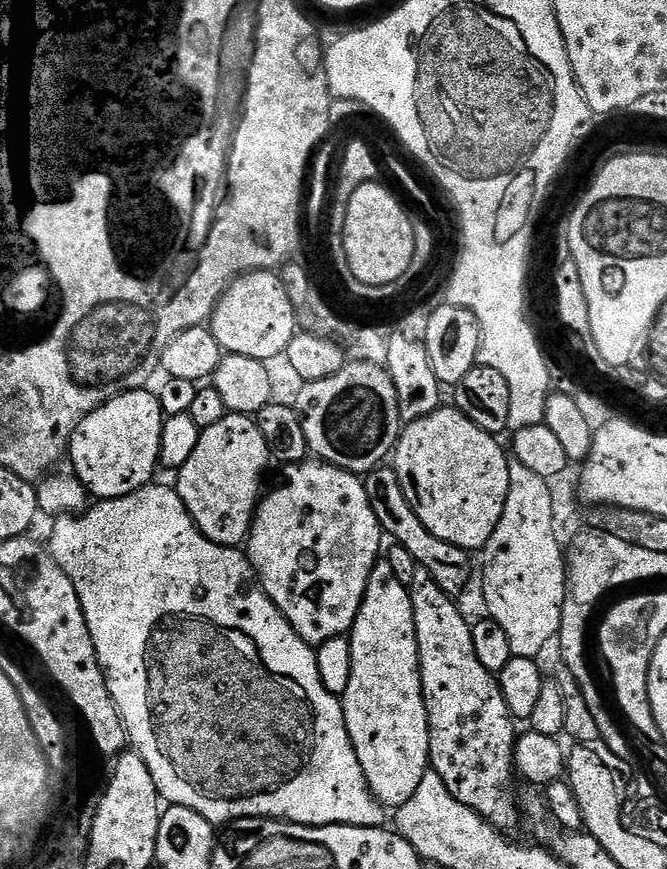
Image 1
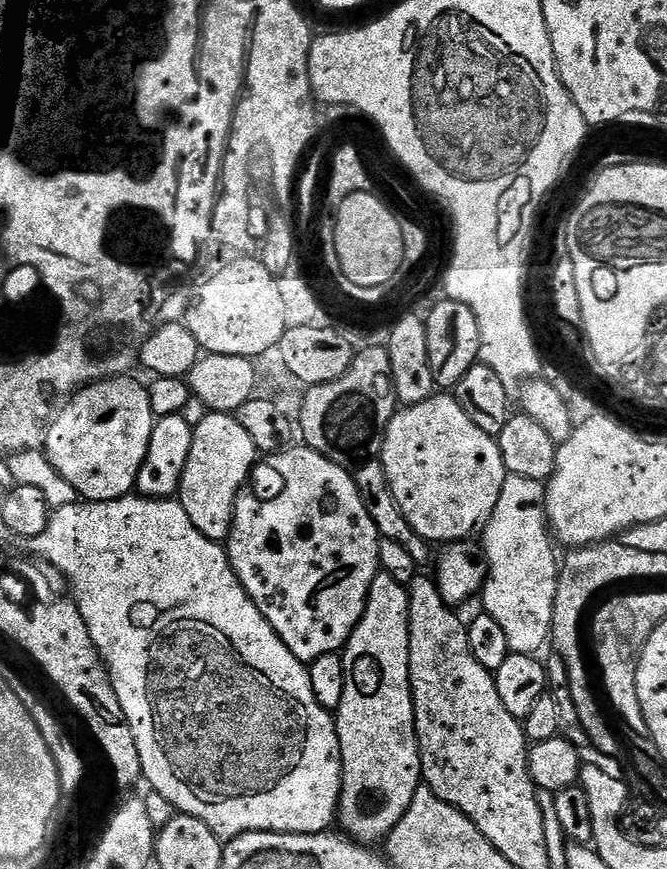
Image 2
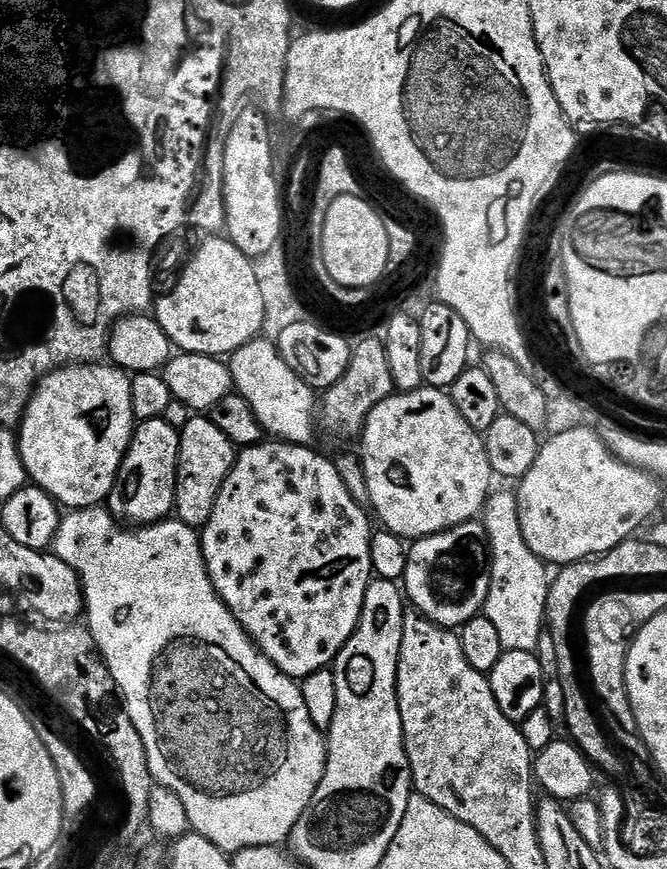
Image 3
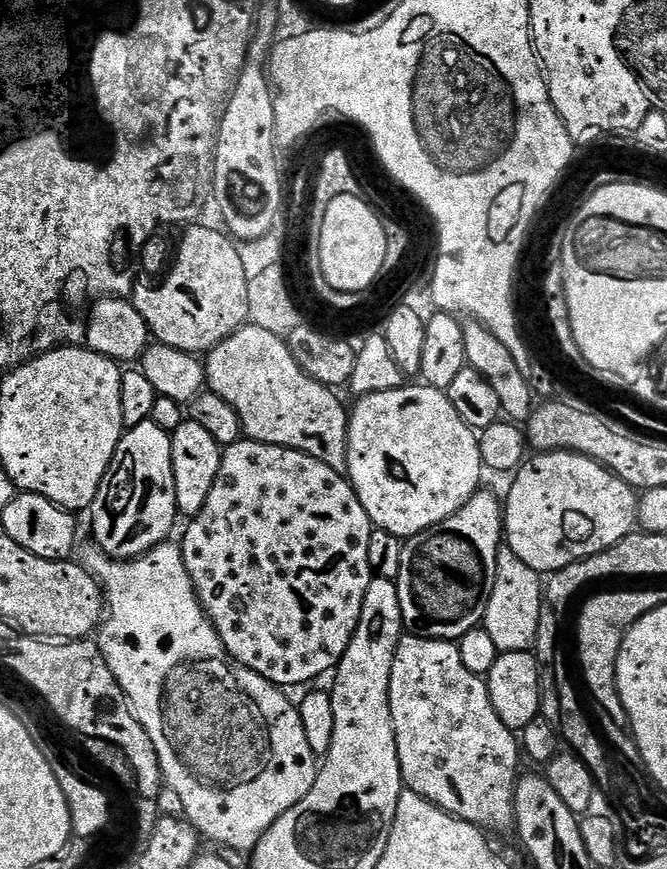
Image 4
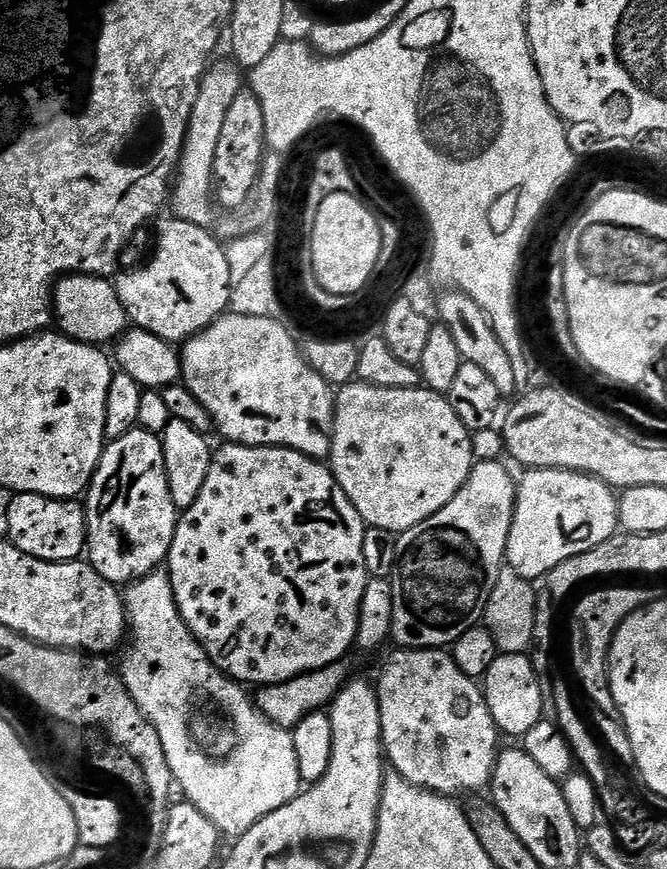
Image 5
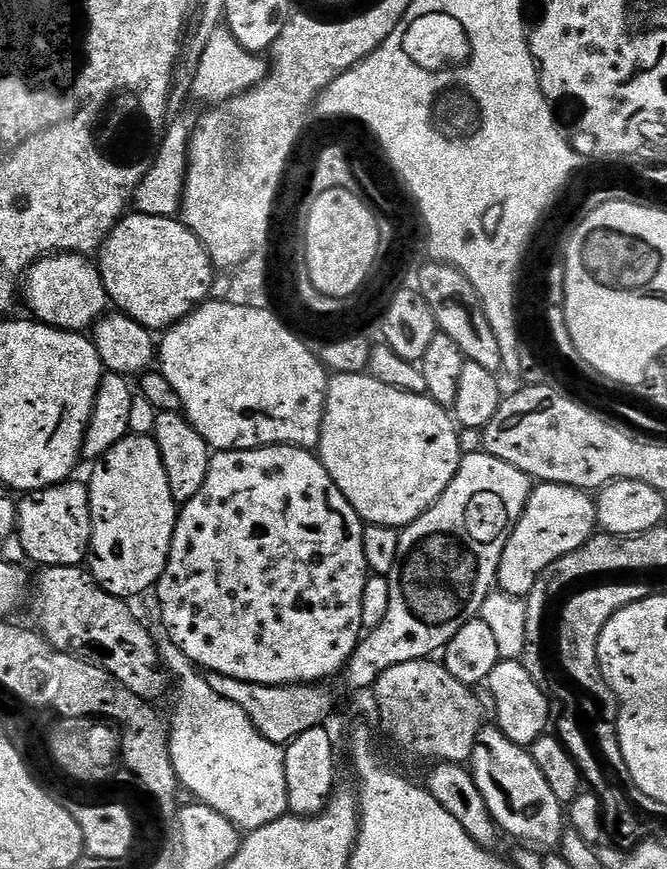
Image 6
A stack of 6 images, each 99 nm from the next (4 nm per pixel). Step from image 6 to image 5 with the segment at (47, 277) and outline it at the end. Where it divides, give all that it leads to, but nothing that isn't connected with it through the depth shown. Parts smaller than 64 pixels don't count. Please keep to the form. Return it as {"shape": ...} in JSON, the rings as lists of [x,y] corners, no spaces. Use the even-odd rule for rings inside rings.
{"shape":[[[69,274],[60,277],[52,290],[52,310],[58,328],[60,324],[59,331],[71,340],[81,340],[83,344],[111,345],[124,335],[130,324],[115,283],[103,276]]]}

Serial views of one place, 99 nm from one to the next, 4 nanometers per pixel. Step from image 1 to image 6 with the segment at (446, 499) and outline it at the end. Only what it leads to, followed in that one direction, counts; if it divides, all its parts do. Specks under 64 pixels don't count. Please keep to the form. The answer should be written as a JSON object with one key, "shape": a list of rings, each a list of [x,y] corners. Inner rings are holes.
{"shape":[[[367,371],[338,372],[328,381],[318,455],[326,466],[330,478],[338,486],[338,490],[342,490],[342,494],[348,499],[350,506],[354,506],[354,510],[359,514],[365,525],[377,524],[378,526],[390,526],[397,530],[403,530],[416,521],[447,490],[450,482],[456,476],[461,458],[458,425],[450,415],[449,409],[443,404],[435,404],[431,396],[427,394],[419,396],[418,394],[403,392],[394,386],[386,386],[386,382],[378,382],[378,378],[369,376]]]}

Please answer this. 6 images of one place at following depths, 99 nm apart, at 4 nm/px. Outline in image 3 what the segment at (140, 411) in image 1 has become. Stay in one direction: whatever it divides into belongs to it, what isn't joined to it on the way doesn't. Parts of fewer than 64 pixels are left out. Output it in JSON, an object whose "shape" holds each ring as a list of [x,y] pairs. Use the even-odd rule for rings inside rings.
{"shape":[[[97,362],[95,364],[69,364],[67,368],[58,368],[50,376],[45,376],[36,386],[32,393],[31,400],[28,401],[28,408],[24,411],[24,418],[18,425],[18,441],[20,447],[21,460],[27,472],[27,479],[37,488],[41,488],[46,494],[50,494],[57,504],[68,510],[78,508],[94,508],[103,505],[112,493],[112,487],[116,484],[118,470],[124,461],[124,455],[128,453],[128,447],[132,441],[132,434],[136,430],[138,423],[134,414],[134,402],[130,400],[130,386],[132,376],[125,372],[123,368],[113,366],[108,362]]]}

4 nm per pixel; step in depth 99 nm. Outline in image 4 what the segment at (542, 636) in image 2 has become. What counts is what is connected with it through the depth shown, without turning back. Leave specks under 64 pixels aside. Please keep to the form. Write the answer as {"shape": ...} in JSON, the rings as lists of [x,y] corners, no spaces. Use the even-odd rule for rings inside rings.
{"shape":[[[501,547],[494,578],[494,590],[486,606],[482,627],[494,638],[494,646],[502,652],[527,652],[535,645],[540,611],[546,607],[546,588],[541,573],[535,572],[514,550]]]}

